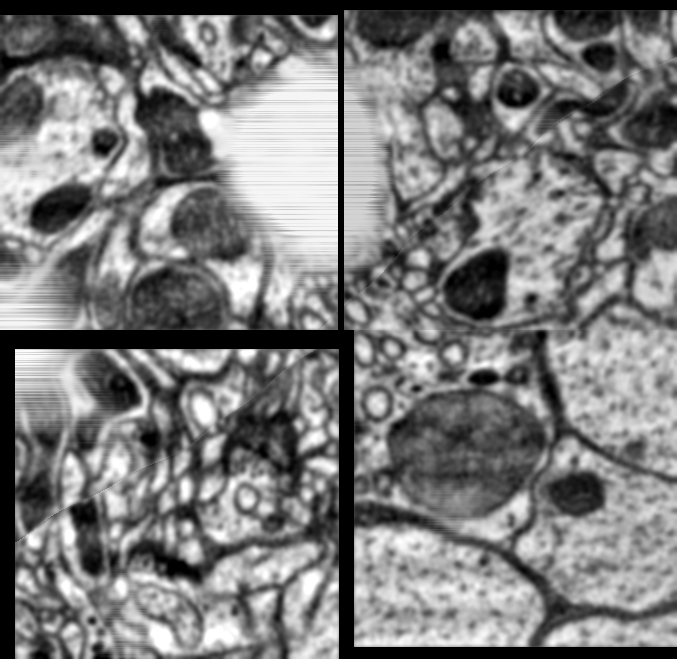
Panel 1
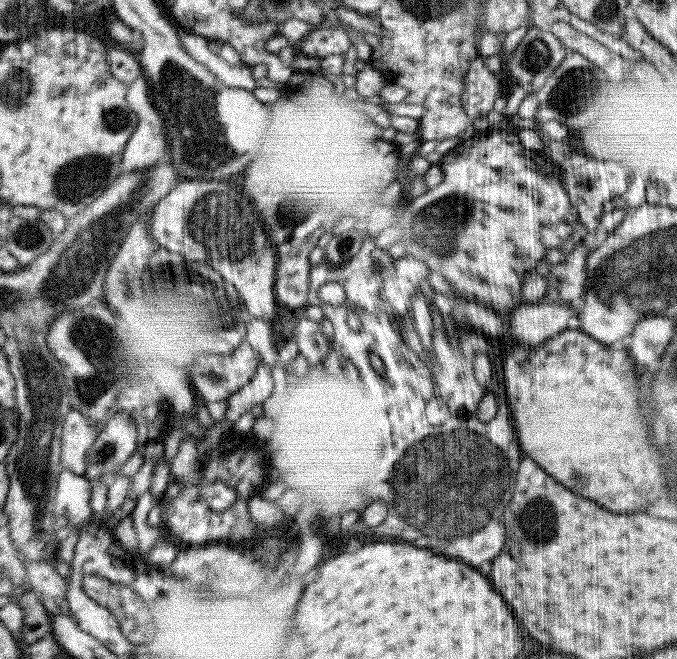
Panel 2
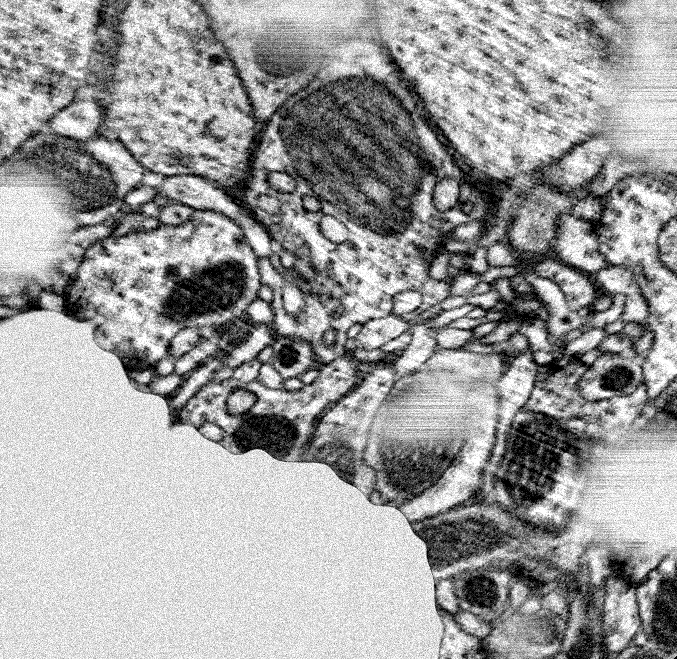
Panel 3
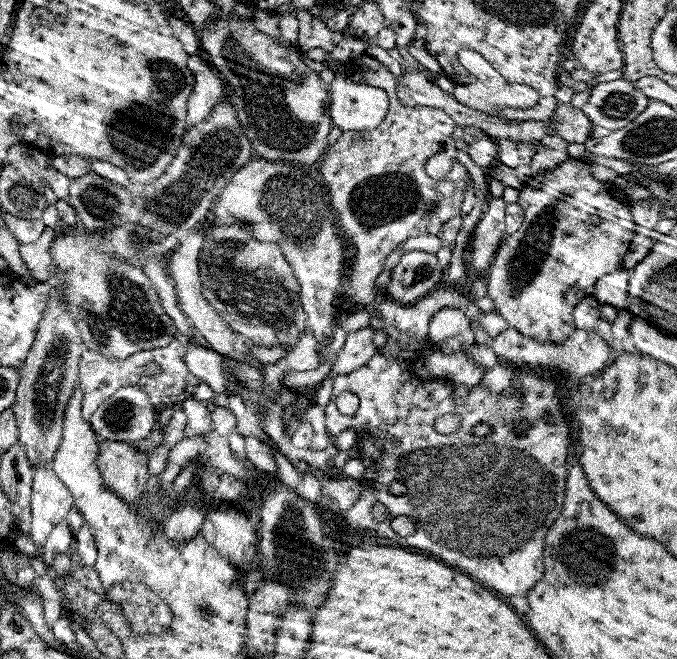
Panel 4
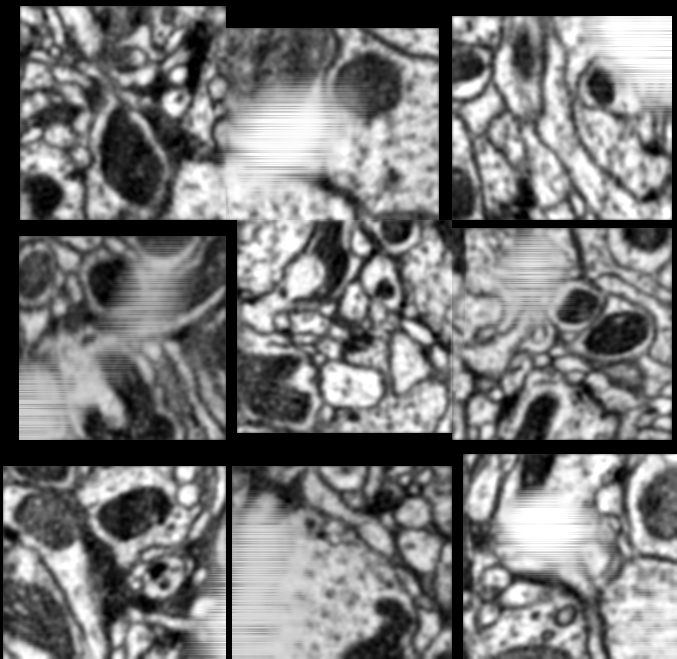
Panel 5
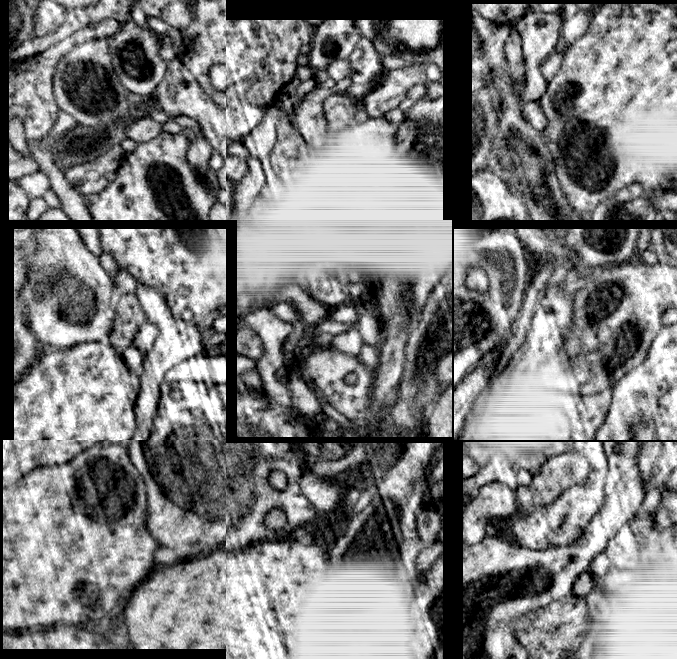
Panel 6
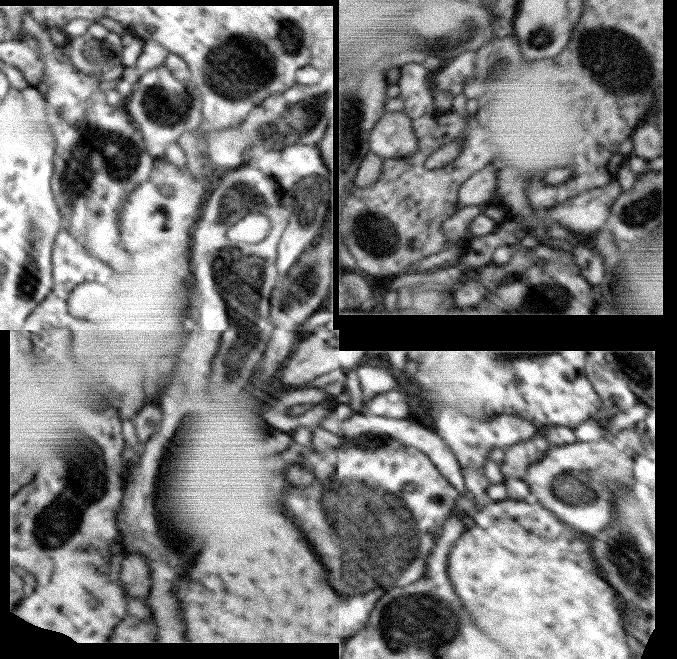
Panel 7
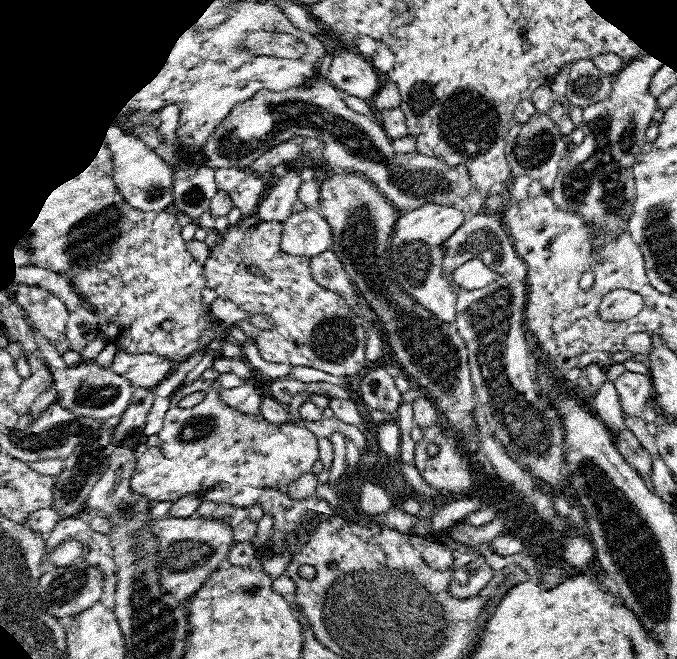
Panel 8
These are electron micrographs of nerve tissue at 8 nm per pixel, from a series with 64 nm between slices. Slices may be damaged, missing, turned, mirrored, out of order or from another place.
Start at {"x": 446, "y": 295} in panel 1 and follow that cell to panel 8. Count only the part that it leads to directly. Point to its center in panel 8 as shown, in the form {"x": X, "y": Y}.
{"x": 218, "y": 455}

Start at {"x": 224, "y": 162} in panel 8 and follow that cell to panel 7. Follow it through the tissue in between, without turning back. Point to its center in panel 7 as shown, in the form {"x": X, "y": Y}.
{"x": 442, "y": 25}

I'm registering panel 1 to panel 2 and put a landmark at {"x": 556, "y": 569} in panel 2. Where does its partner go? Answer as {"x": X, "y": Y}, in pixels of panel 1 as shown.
{"x": 603, "y": 534}

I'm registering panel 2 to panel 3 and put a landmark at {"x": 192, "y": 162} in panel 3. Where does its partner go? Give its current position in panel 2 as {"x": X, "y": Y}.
{"x": 551, "y": 364}

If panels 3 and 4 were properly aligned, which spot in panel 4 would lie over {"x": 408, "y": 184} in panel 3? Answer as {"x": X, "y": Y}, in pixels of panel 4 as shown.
{"x": 408, "y": 502}

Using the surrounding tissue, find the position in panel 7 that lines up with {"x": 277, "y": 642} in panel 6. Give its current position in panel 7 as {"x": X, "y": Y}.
{"x": 222, "y": 603}

